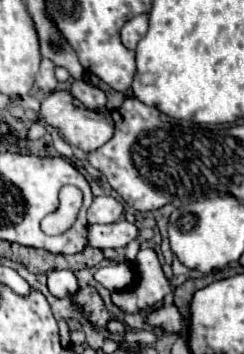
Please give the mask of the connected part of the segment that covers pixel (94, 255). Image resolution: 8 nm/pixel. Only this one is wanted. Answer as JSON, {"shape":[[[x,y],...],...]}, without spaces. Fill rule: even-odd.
{"shape":[[[87,246],[83,252],[79,252],[75,256],[67,256],[65,258],[67,268],[73,270],[73,272],[81,270],[81,268],[95,268],[95,266],[99,266],[101,260],[103,260],[103,252],[91,248],[91,246]]]}

